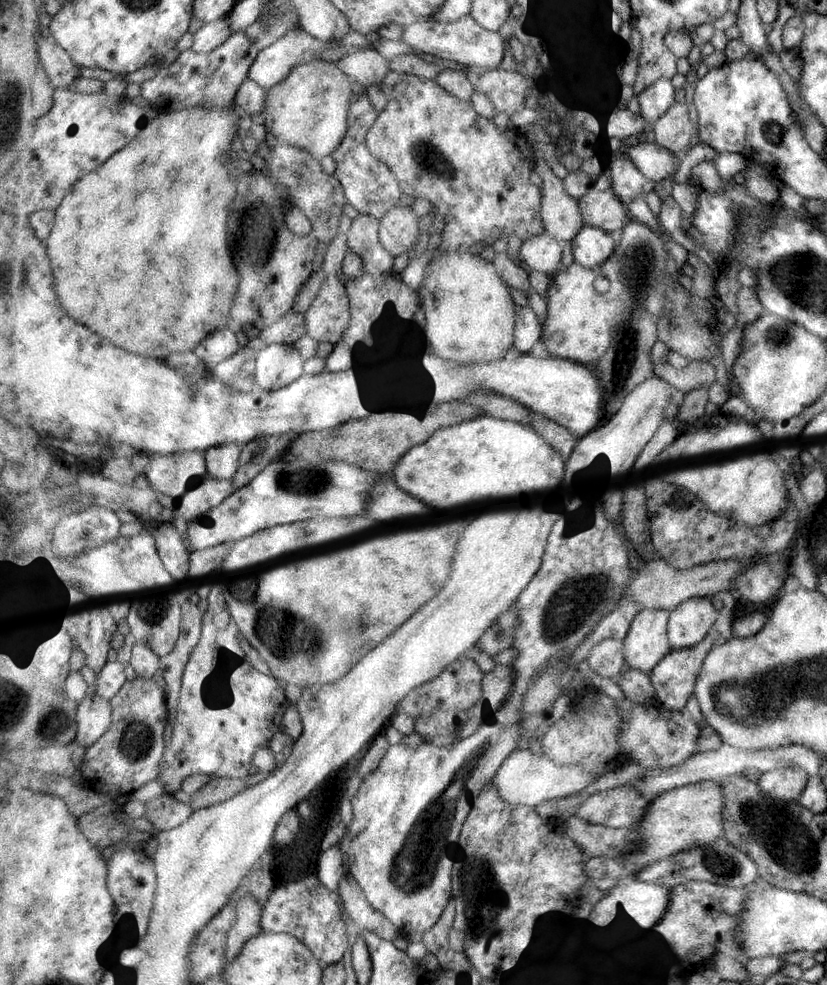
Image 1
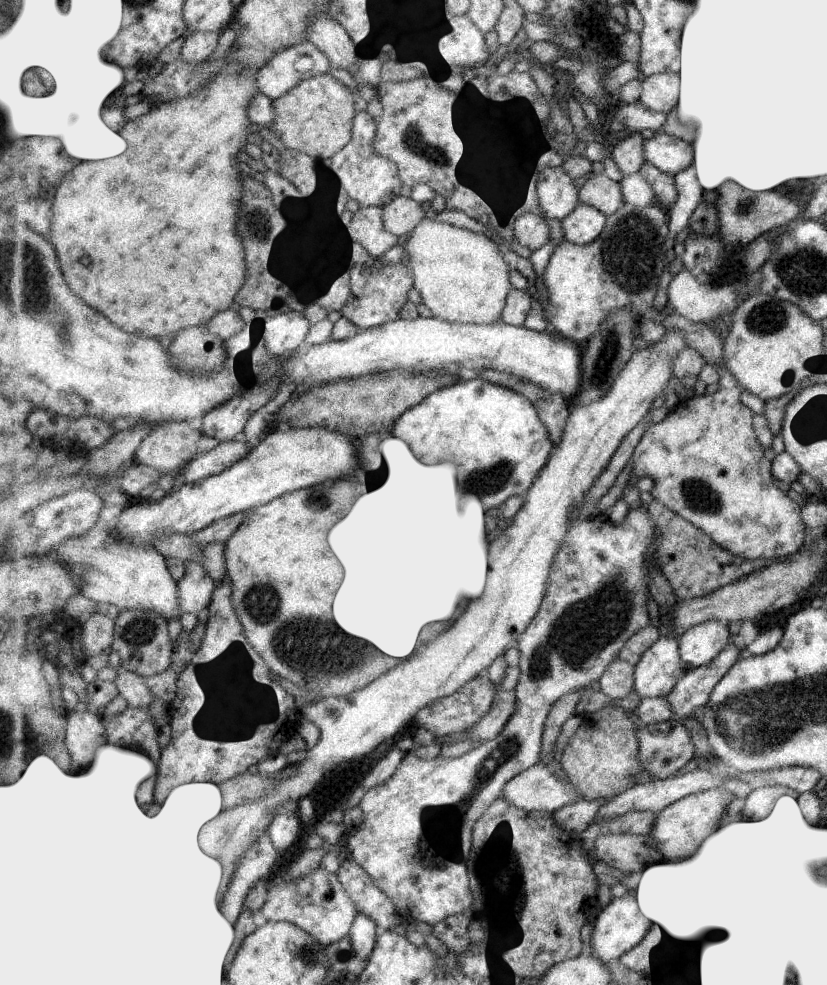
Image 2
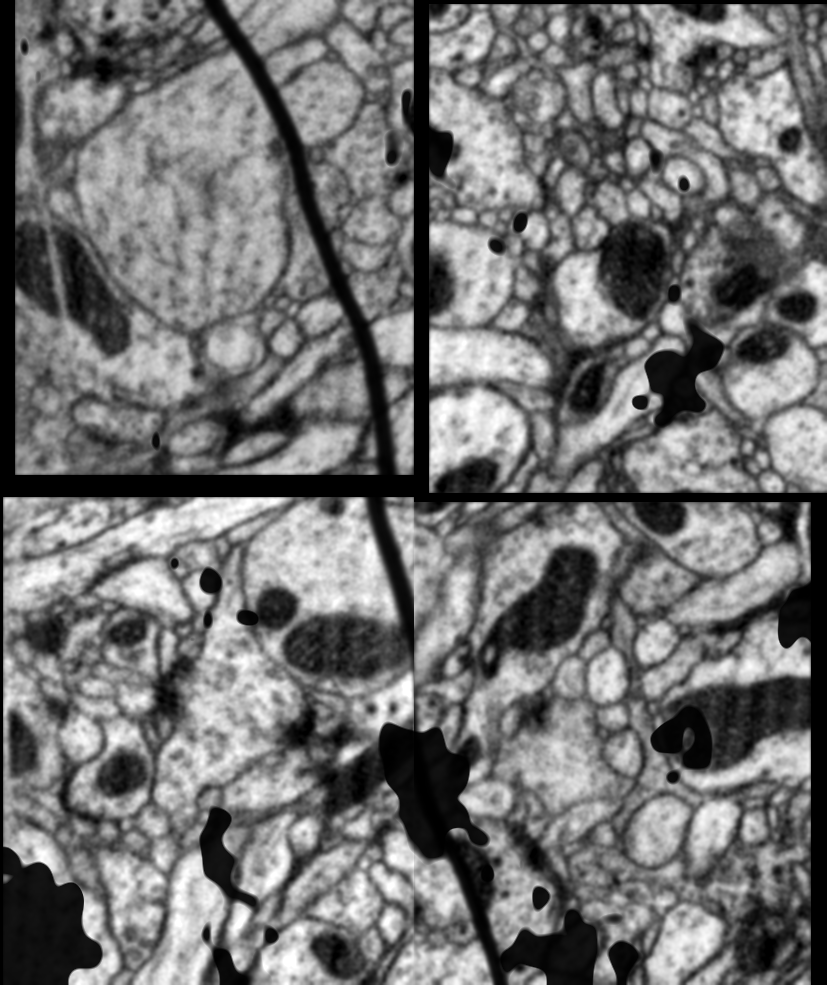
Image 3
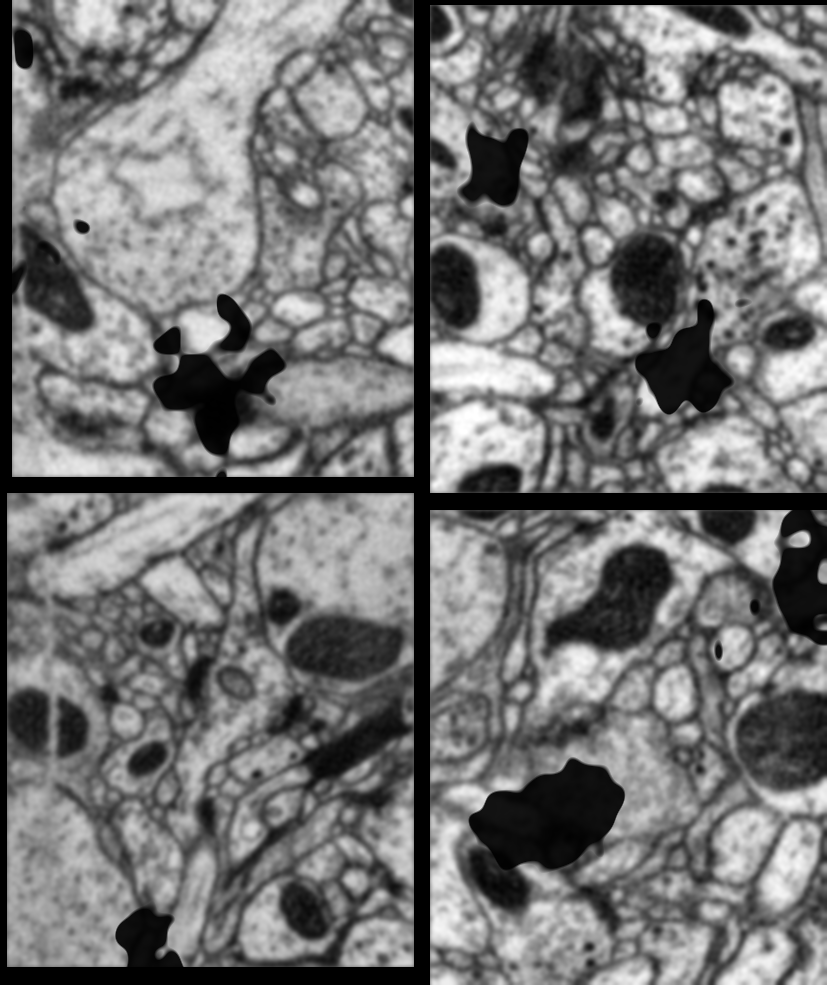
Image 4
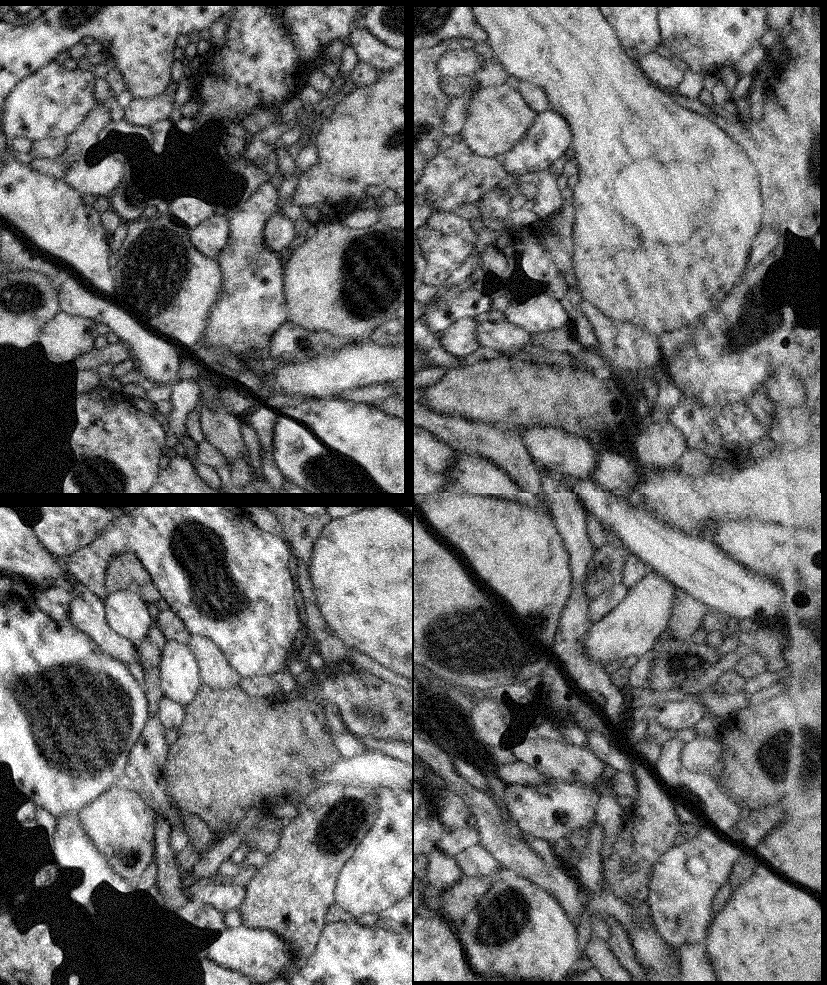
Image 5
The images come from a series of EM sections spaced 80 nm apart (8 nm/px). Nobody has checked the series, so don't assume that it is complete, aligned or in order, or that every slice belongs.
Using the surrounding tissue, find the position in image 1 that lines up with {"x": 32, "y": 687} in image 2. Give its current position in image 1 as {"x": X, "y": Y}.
{"x": 54, "y": 664}

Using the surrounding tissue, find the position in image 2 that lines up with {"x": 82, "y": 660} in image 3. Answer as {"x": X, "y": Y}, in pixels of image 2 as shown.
{"x": 95, "y": 666}

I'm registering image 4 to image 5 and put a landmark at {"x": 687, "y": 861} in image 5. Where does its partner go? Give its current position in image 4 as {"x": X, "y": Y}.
{"x": 159, "y": 846}

